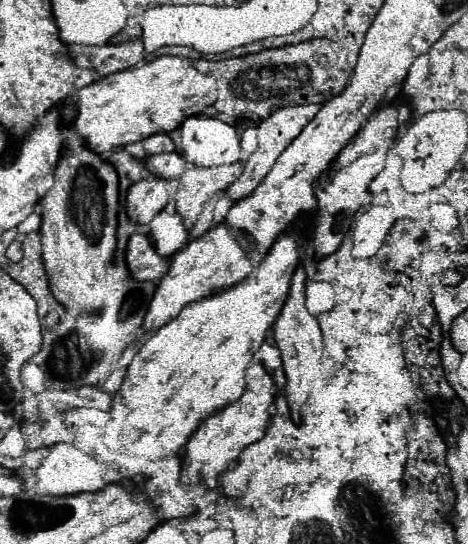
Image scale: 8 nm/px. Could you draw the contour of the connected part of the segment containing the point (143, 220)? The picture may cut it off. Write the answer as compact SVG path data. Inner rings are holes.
M149 176L129 188L129 216L137 224L149 224L169 202L167 182L161 176Z

